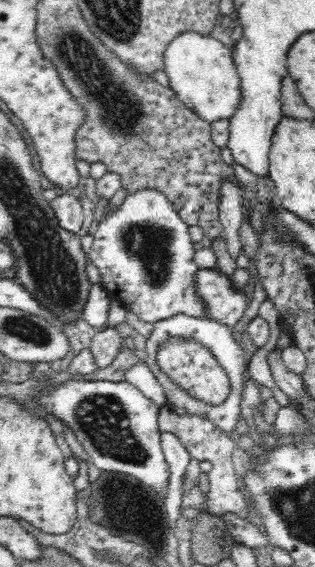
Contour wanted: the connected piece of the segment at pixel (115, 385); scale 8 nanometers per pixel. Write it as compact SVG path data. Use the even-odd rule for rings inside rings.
M64 380L52 390L40 392L38 402L48 414L62 420L82 444L92 470L120 472L138 478L163 499L168 486L169 467L161 448L161 430L156 416L158 405L146 398L142 391L124 380Z

